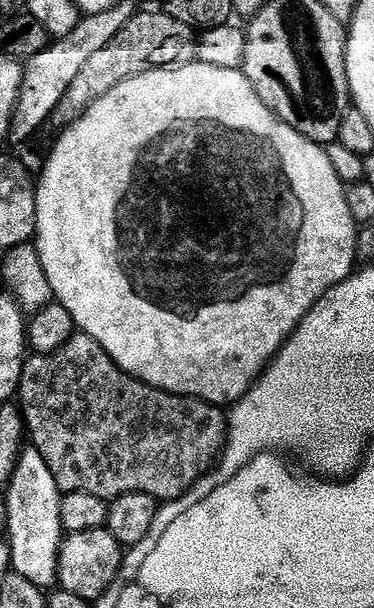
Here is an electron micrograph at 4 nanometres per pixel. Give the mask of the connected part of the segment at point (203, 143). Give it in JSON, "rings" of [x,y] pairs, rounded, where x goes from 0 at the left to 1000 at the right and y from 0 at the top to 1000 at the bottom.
{"rings":[[[535,99],[516,104],[489,104],[449,113],[409,113],[385,123],[364,123],[321,143],[299,143],[289,156],[267,164],[251,166],[219,184],[217,192],[195,206],[174,211],[166,227],[144,238],[123,273],[112,278],[112,293],[99,293],[99,327],[102,327],[102,377],[96,385],[96,408],[107,419],[107,433],[118,433],[118,446],[128,452],[128,465],[139,465],[144,495],[184,512],[198,526],[201,536],[217,546],[230,548],[299,589],[324,607],[337,609],[374,627],[393,627],[414,633],[420,640],[439,640],[447,646],[484,646],[489,653],[527,653],[532,660],[559,660],[564,666],[586,669],[612,668],[631,663],[666,643],[671,633],[711,612],[717,602],[730,595],[733,587],[765,566],[767,558],[797,543],[797,533],[834,512],[848,495],[872,487],[874,479],[898,474],[912,462],[928,462],[936,451],[949,447],[957,429],[957,365],[941,360],[941,347],[930,347],[930,327],[925,326],[928,306],[914,304],[893,271],[869,243],[848,238],[842,232],[826,232],[802,215],[770,209],[684,156],[674,137],[663,137],[655,118],[647,113],[602,113],[599,110],[567,110]]]}

